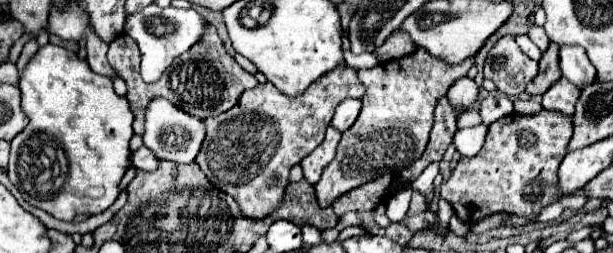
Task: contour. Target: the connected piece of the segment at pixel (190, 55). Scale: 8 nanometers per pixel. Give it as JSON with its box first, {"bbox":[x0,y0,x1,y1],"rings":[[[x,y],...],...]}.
{"bbox":[108,23,258,119],"rings":[[[208,23],[208,31],[204,31],[204,37],[188,53],[174,59],[174,63],[168,67],[168,71],[156,83],[142,81],[142,77],[140,77],[140,51],[136,47],[136,41],[128,35],[118,35],[110,43],[108,61],[112,67],[116,67],[120,77],[126,81],[126,85],[128,85],[126,99],[130,103],[132,113],[136,113],[136,115],[144,113],[146,103],[152,97],[164,97],[170,103],[174,103],[176,107],[180,107],[182,111],[196,115],[200,119],[208,119],[208,117],[214,117],[214,115],[228,111],[232,105],[236,105],[236,101],[240,99],[240,95],[246,89],[252,89],[258,85],[254,75],[244,71],[234,61],[234,57],[230,57],[226,53],[220,37],[216,35],[216,29],[210,23]]]}

